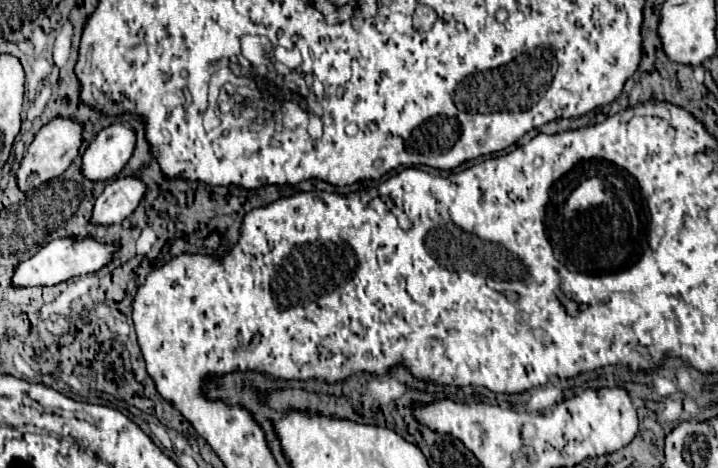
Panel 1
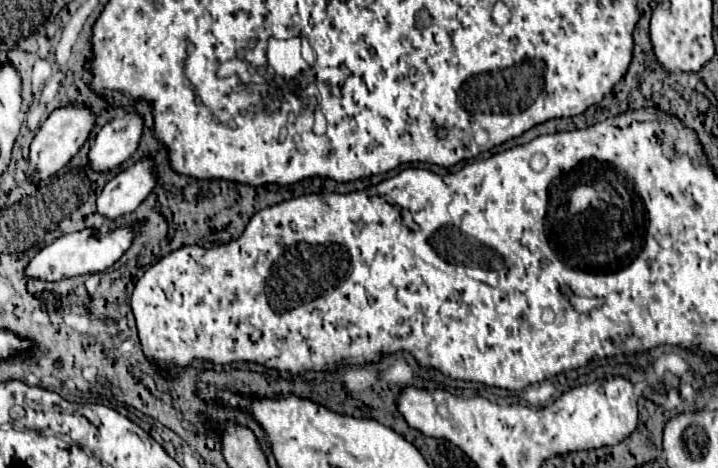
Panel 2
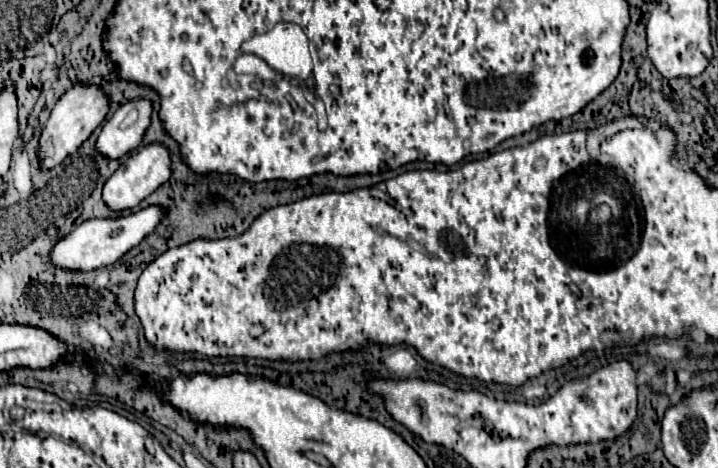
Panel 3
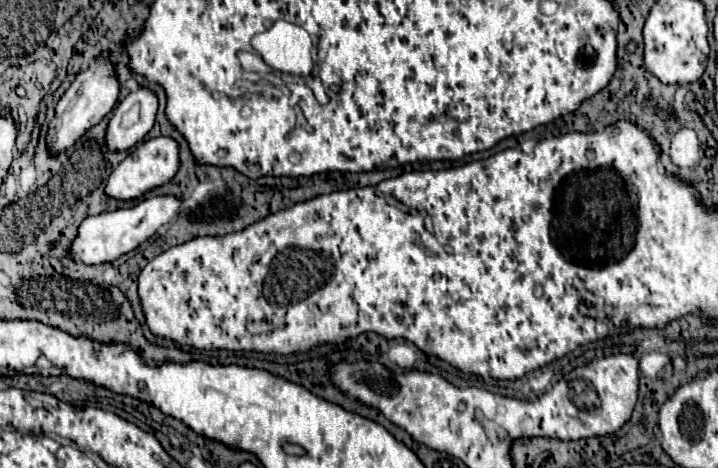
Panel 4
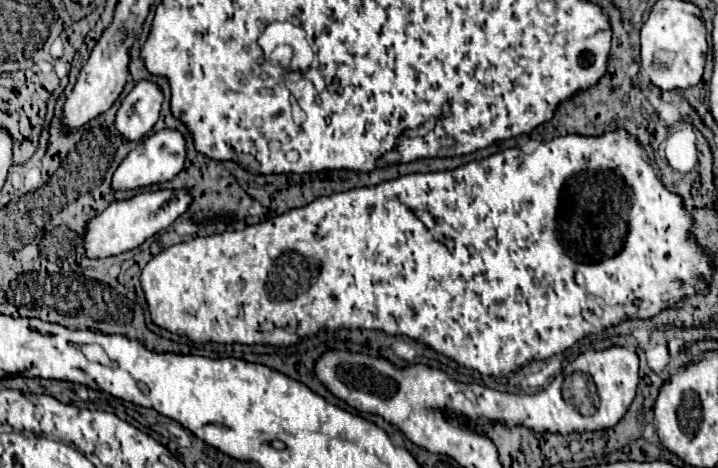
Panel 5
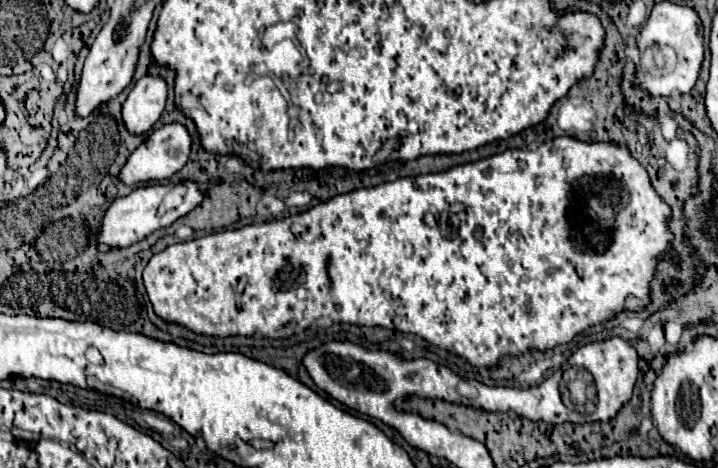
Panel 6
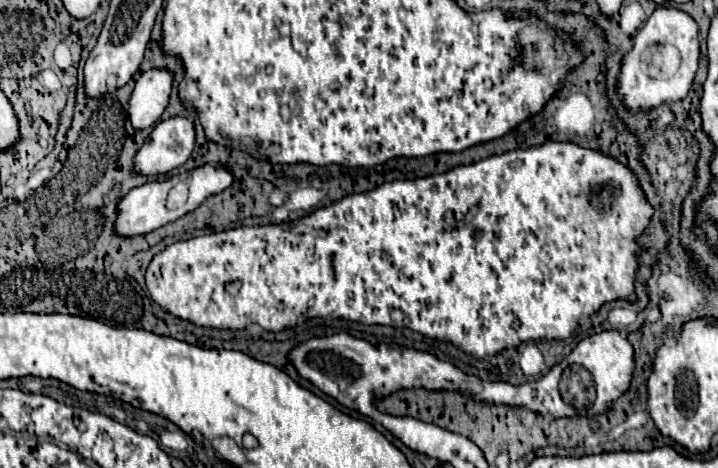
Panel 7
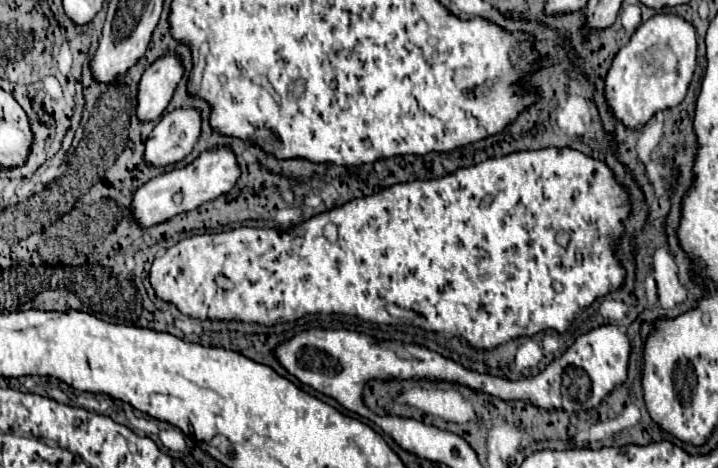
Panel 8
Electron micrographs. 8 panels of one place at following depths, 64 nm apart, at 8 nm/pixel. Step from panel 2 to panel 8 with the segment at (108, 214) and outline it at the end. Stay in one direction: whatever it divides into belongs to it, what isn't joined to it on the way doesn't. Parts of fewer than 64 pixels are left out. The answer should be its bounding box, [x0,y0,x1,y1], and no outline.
[144,108,200,166]

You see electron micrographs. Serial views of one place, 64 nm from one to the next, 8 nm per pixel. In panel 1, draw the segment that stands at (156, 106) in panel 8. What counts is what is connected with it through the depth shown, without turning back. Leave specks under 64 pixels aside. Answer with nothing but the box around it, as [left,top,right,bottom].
[82,126,134,182]

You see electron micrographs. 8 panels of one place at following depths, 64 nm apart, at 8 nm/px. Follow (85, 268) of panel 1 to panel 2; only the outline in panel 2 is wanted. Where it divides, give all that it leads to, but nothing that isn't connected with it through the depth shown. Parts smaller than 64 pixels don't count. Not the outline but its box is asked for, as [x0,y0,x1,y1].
[24,226,138,282]

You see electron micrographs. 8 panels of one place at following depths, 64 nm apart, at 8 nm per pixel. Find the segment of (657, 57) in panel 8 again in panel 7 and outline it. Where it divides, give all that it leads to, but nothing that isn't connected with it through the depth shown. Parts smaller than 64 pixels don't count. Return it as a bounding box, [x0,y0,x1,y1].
[618,6,700,110]

